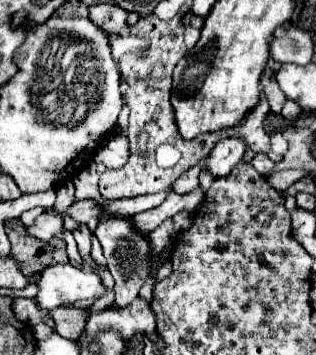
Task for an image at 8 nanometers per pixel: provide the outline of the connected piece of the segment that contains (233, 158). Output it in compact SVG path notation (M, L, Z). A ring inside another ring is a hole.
M221 139L211 151L211 157L205 159L201 169L209 171L215 179L225 177L243 159L243 153L245 153L243 139Z

